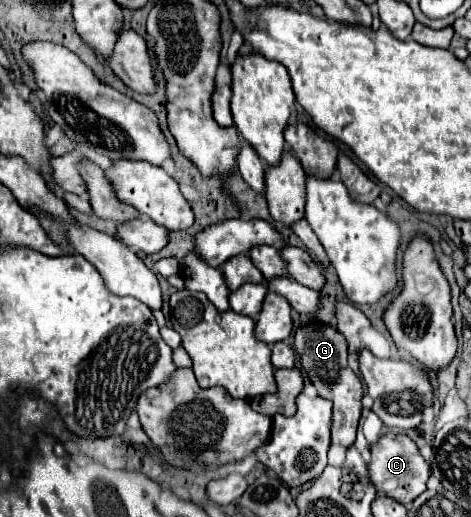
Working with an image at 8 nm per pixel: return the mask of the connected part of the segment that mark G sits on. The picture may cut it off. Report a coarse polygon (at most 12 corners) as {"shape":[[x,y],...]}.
{"shape":[[296,330],[294,350],[318,394],[334,402],[332,444],[350,448],[362,384],[344,336]]}

